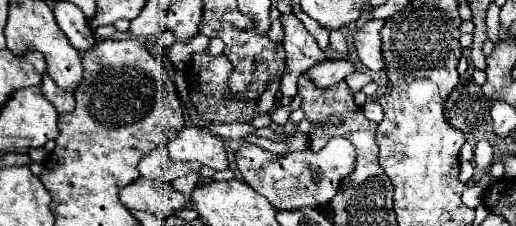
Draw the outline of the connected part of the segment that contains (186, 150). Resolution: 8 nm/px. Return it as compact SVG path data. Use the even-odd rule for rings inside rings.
M196 127L168 131L168 149L170 157L178 161L200 161L202 165L208 165L216 171L228 167L228 157L222 139Z

